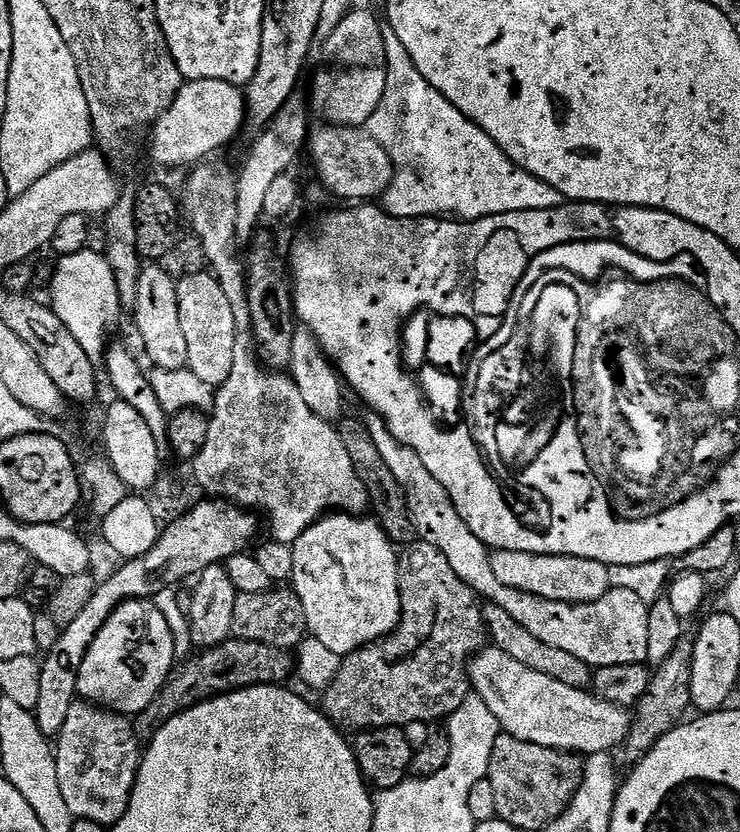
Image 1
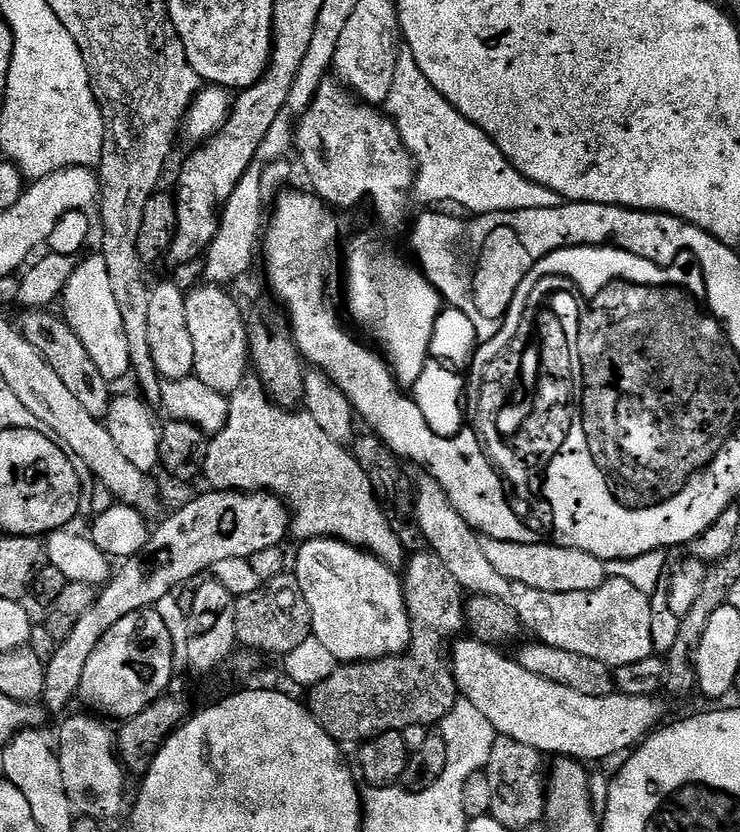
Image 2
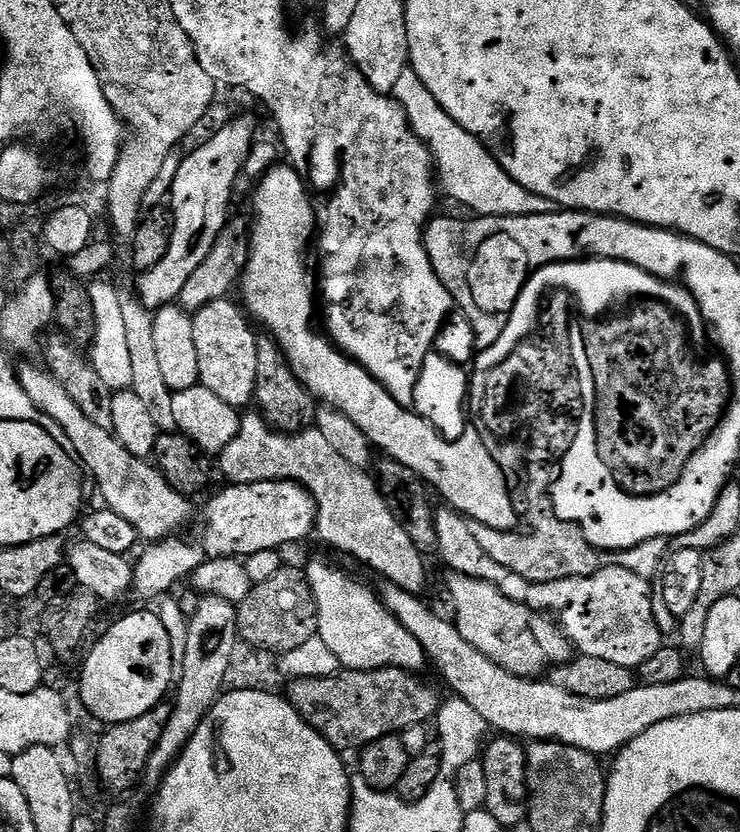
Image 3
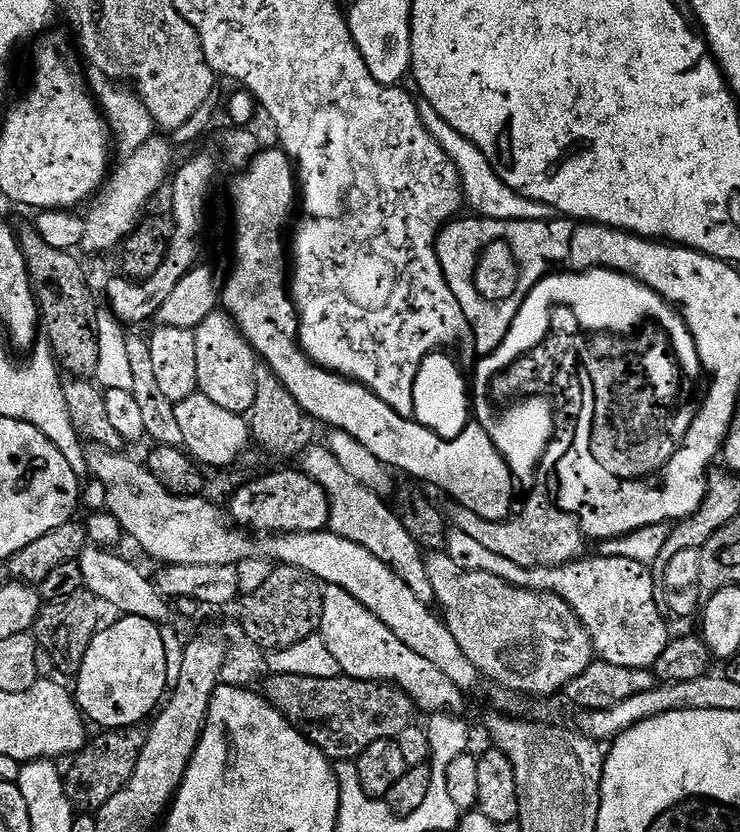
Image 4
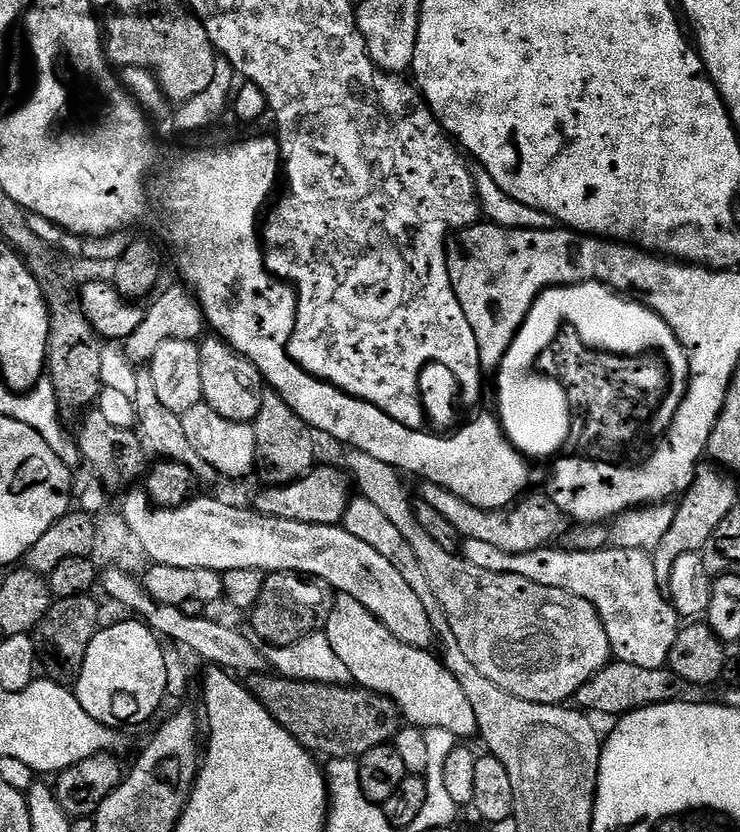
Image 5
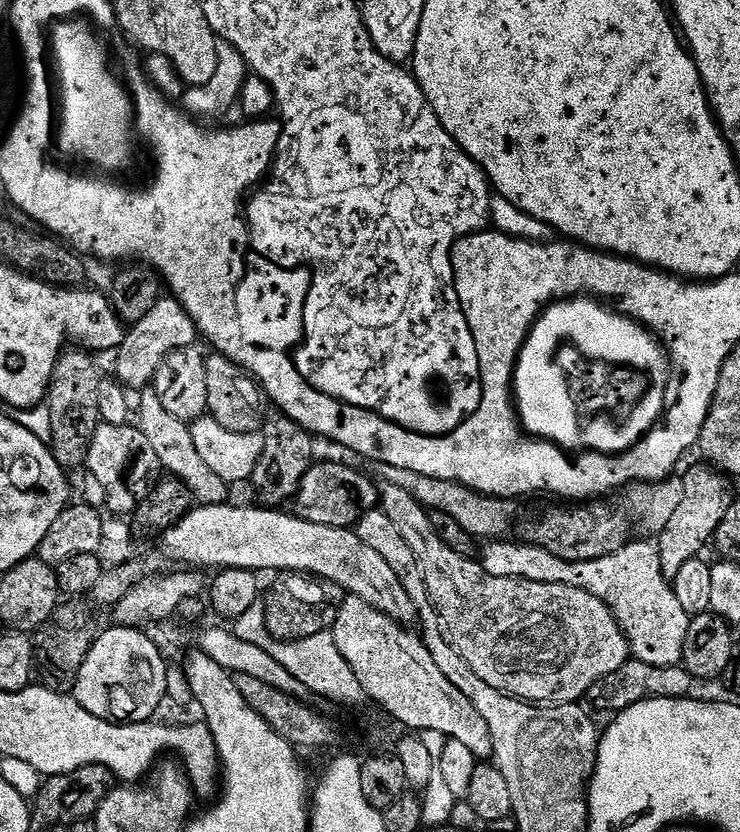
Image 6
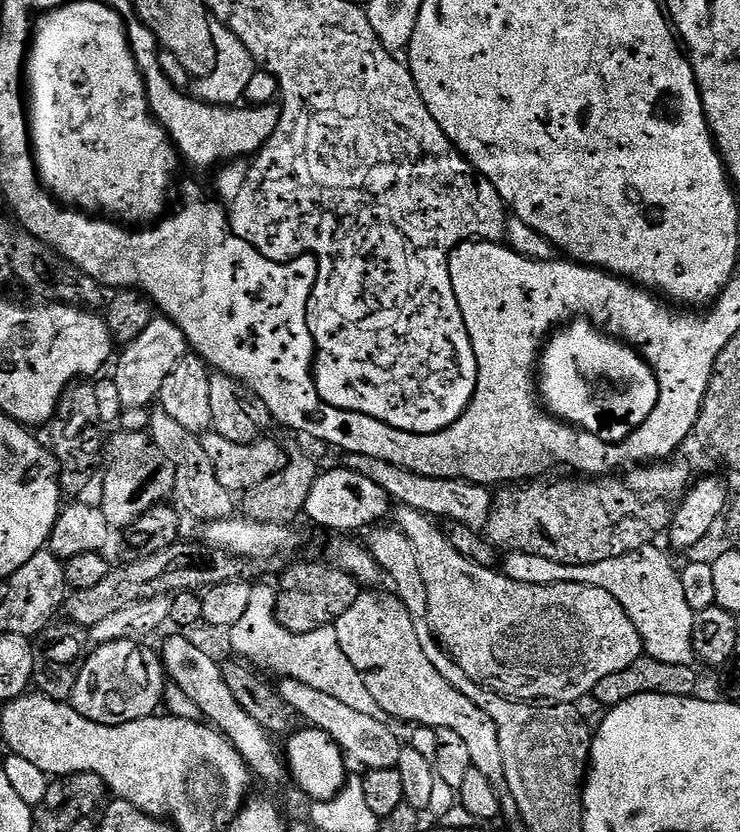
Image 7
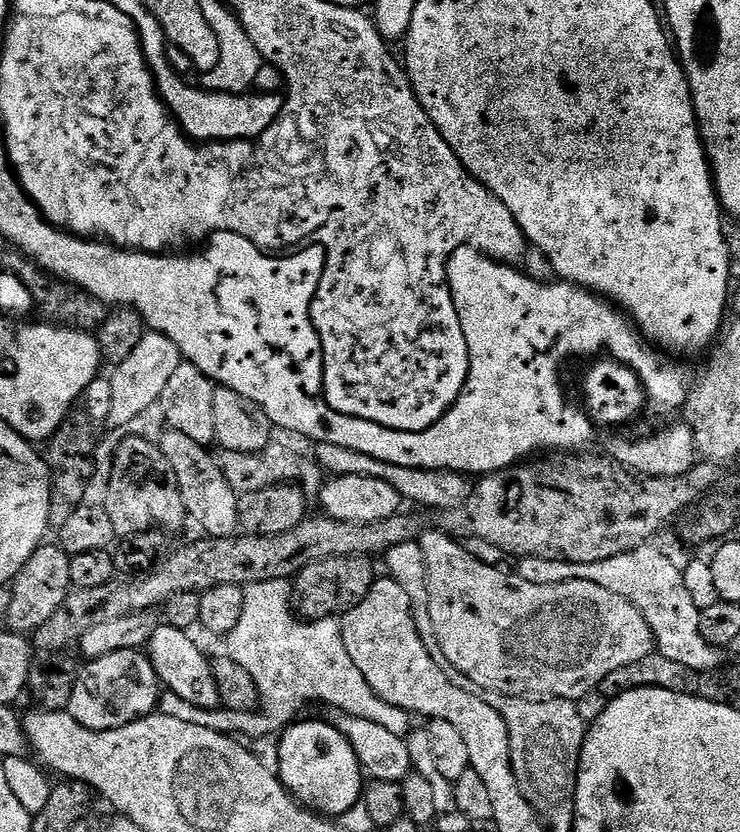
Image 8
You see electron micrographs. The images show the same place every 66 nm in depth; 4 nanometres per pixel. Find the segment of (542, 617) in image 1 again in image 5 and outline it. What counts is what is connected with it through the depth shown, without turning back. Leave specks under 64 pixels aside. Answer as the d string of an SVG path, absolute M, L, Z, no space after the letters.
M470 538L463 541L462 555L466 562L482 570L518 574L530 578L530 582L554 586L584 598L600 615L616 660L630 662L630 666L646 666L646 670L665 667L670 658L670 646L674 646L674 638L678 638L680 633L682 617L666 593L658 588L651 555L642 550L611 546L593 552L573 552L564 546L556 547L560 546L510 554L498 550L498 546L478 542L478 538Z

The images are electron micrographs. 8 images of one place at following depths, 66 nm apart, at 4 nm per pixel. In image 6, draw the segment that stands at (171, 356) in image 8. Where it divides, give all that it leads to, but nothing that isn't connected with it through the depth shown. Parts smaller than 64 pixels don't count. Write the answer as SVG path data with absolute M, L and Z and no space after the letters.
M161 298L154 306L154 310L150 310L150 314L142 318L142 322L127 329L125 338L115 353L115 377L125 389L147 389L155 381L162 362L166 362L166 358L178 350L193 347L197 343L196 340L196 324L190 318L190 314L186 314L186 310L176 299Z

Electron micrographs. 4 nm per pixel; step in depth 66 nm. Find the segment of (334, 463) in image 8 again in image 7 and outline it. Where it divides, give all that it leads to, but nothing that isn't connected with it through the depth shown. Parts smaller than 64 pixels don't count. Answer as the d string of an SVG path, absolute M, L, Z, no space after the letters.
M348 454L343 459L343 467L354 470L358 474L366 474L366 478L374 478L374 482L378 482L378 486L382 486L397 505L413 508L423 512L425 516L439 518L444 522L465 524L474 530L483 529L488 519L492 517L494 496L485 485L472 484L468 480L418 474L414 470L406 470L402 466L394 466L390 462L382 462L378 458L370 458L362 454Z

